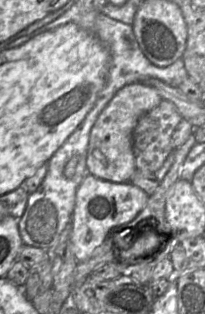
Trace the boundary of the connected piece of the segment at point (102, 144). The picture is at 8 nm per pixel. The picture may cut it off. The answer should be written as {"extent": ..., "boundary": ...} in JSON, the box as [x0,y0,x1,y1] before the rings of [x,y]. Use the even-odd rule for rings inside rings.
{"extent":[87,82,162,183],"boundary":[[[135,82],[122,87],[98,116],[92,127],[87,153],[87,169],[91,175],[113,183],[130,182],[136,170],[132,135],[138,120],[162,101],[156,89]]]}

